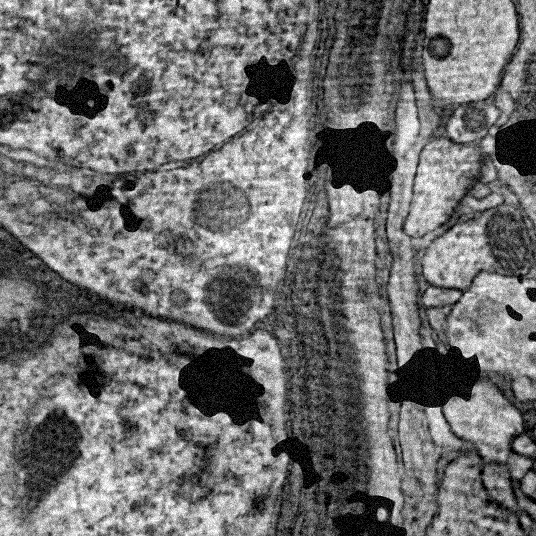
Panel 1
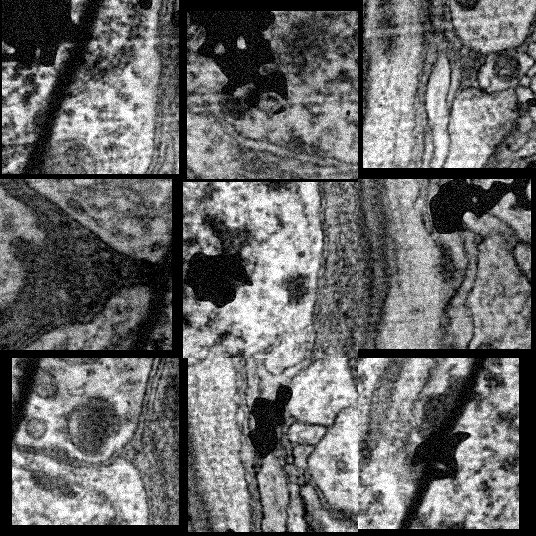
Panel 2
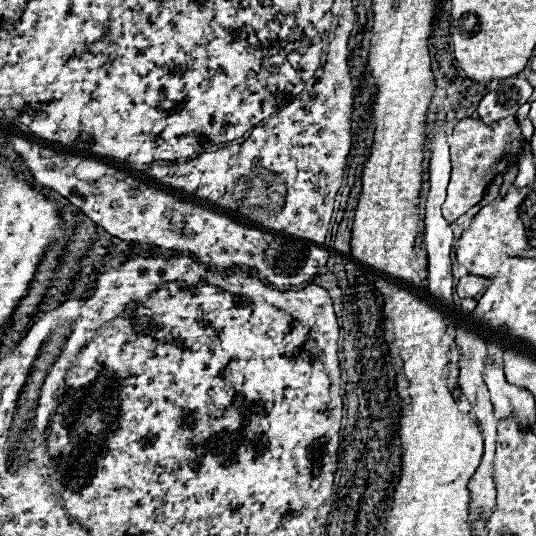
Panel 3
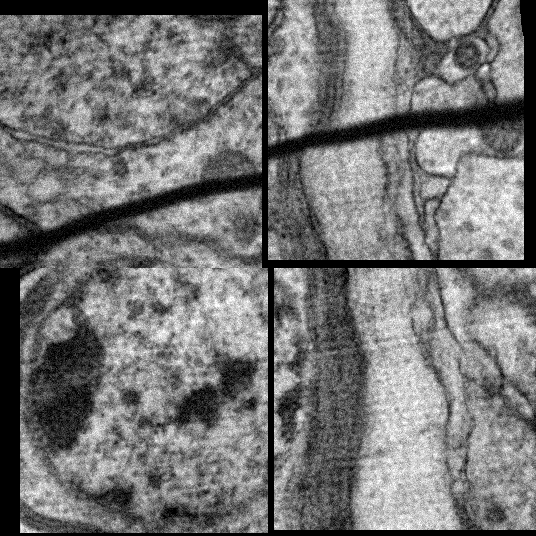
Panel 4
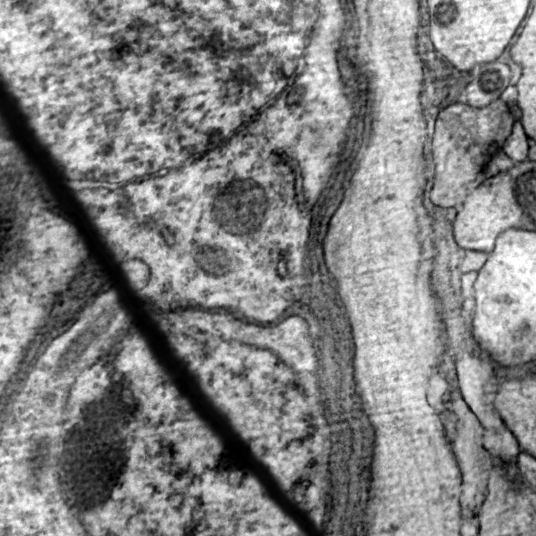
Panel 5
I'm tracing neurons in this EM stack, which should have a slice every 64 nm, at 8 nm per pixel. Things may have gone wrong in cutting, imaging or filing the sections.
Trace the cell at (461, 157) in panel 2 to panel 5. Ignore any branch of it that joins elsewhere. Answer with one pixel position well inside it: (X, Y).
(465, 138)

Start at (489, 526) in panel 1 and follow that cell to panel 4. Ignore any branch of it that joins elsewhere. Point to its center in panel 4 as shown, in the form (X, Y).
(515, 474)

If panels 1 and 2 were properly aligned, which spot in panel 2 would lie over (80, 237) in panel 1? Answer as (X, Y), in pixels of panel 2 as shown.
(132, 208)

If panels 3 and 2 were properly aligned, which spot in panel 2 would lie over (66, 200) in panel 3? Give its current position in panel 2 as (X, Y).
(64, 212)

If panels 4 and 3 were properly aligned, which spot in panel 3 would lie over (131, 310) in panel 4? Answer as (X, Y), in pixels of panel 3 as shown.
(154, 348)

